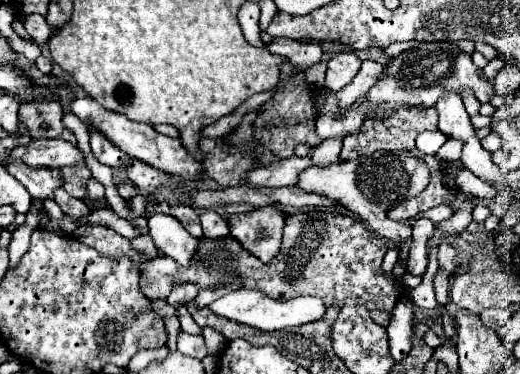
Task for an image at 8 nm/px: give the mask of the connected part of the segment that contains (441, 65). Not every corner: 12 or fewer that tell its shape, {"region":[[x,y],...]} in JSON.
{"region":[[450,41],[394,57],[366,93],[366,117],[432,107],[446,91],[494,95]]}

